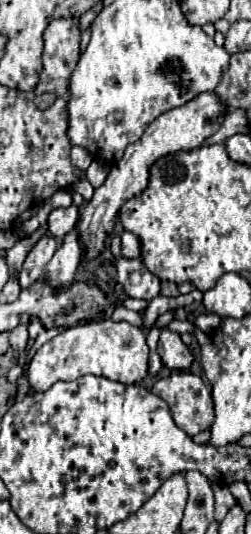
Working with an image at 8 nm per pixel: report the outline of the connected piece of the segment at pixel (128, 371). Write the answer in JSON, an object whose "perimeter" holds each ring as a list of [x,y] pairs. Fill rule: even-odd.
{"perimeter":[[[103,318],[99,322],[87,322],[57,334],[53,340],[43,344],[27,370],[29,384],[35,392],[49,390],[55,382],[75,380],[85,374],[103,376],[121,384],[139,384],[149,374],[149,346],[145,342],[145,332],[129,322],[113,322]]]}

